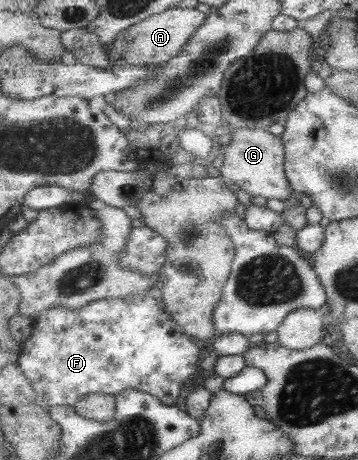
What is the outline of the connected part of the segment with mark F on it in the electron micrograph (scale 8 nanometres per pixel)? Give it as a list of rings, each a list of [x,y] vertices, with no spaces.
[[[153,293],[100,299],[82,310],[46,309],[32,320],[32,337],[19,346],[17,363],[36,390],[36,404],[46,410],[55,406],[73,407],[89,393],[117,396],[130,388],[151,393],[165,405],[175,406],[184,383],[198,371],[205,354],[205,350],[192,341],[193,337],[174,321],[161,296]]]

